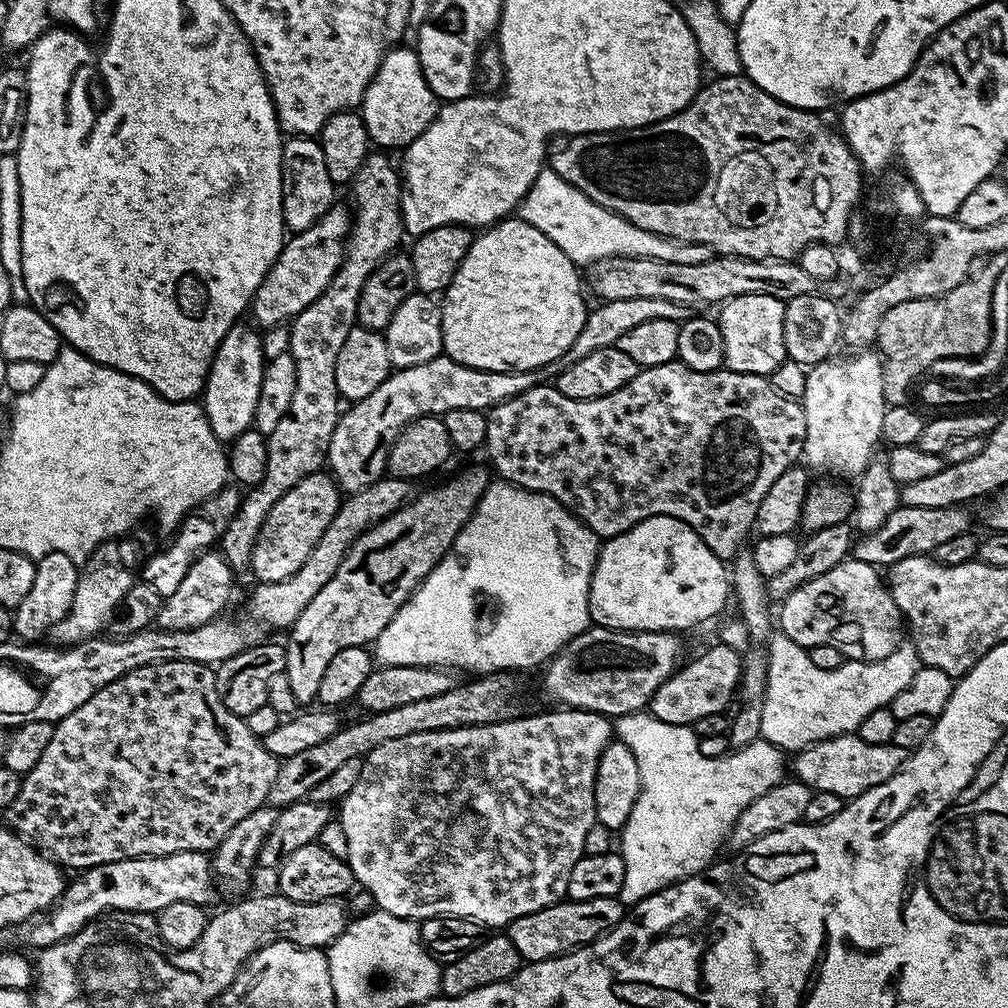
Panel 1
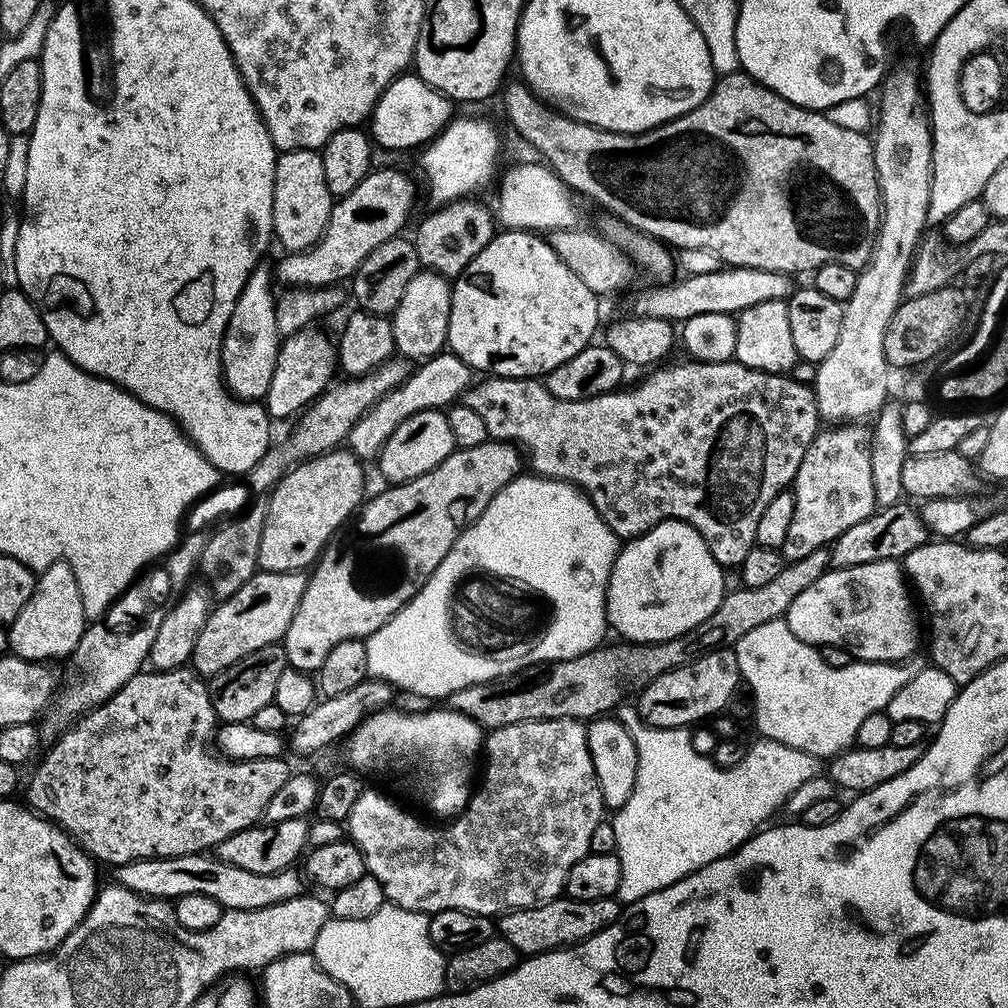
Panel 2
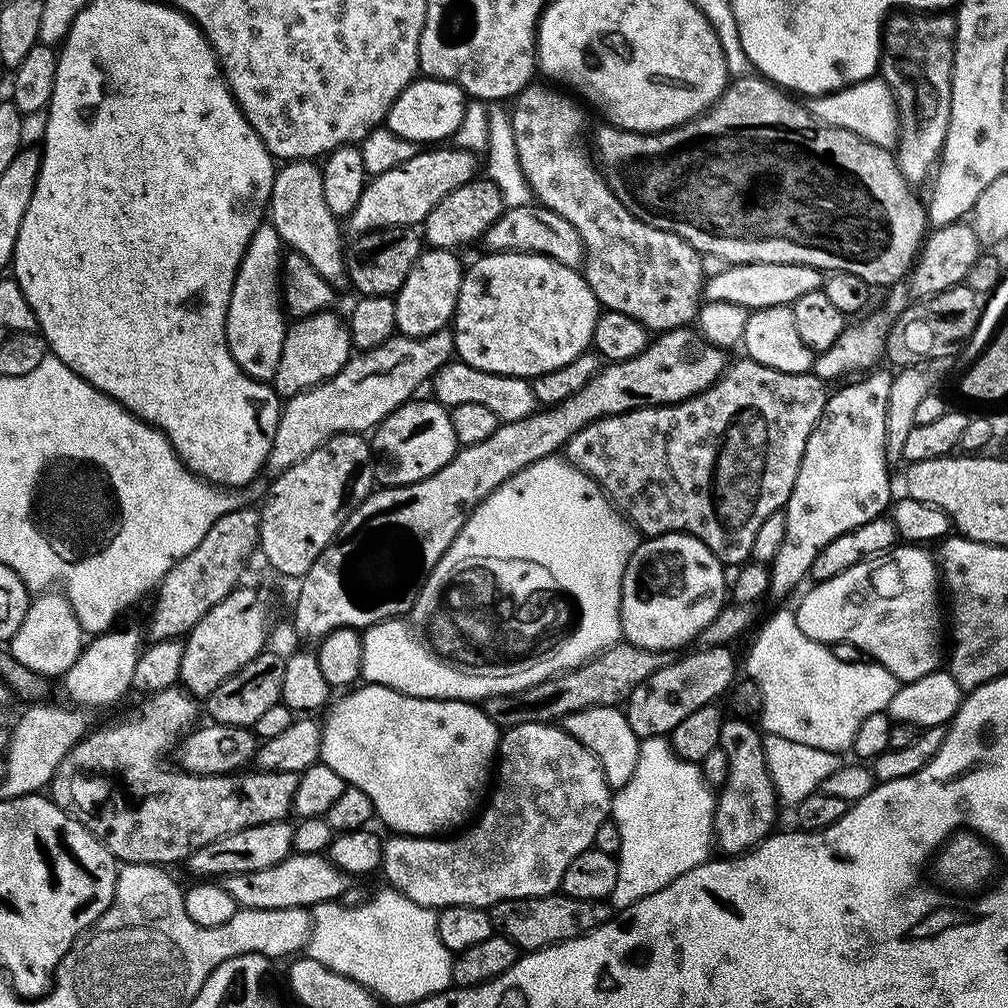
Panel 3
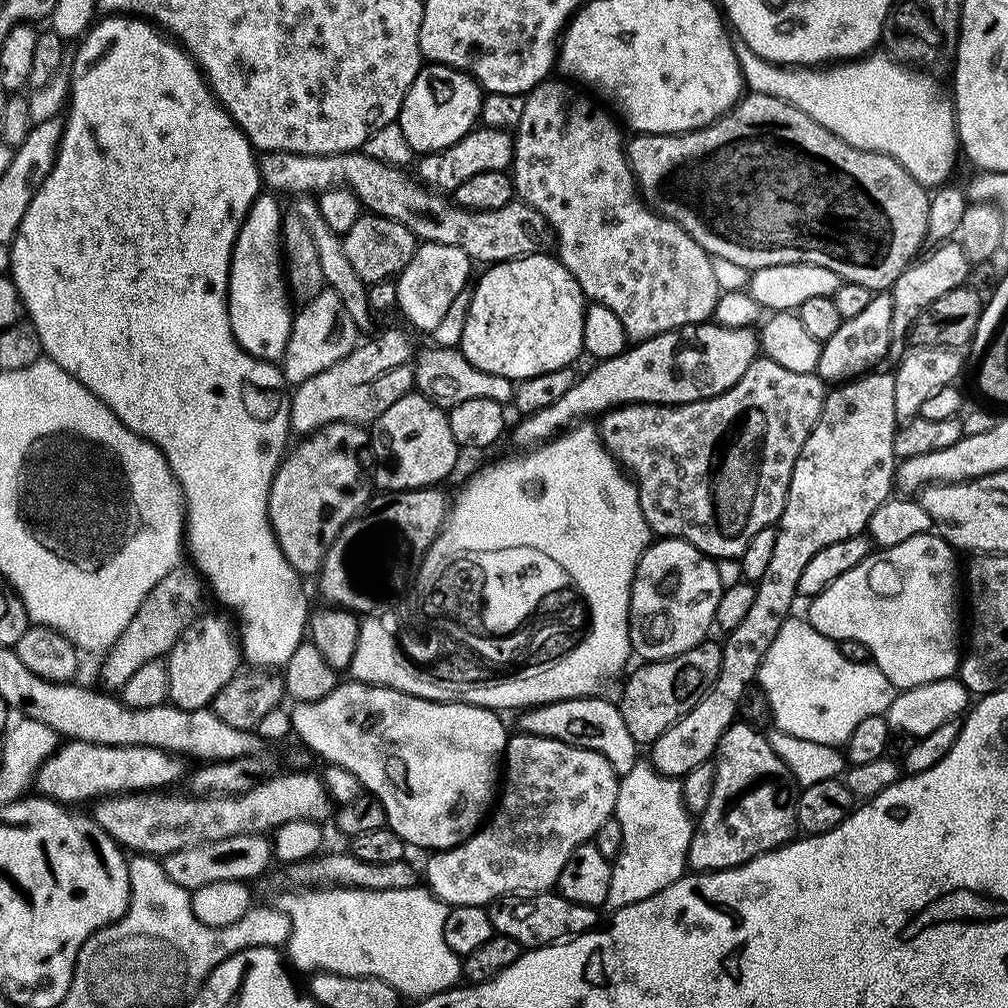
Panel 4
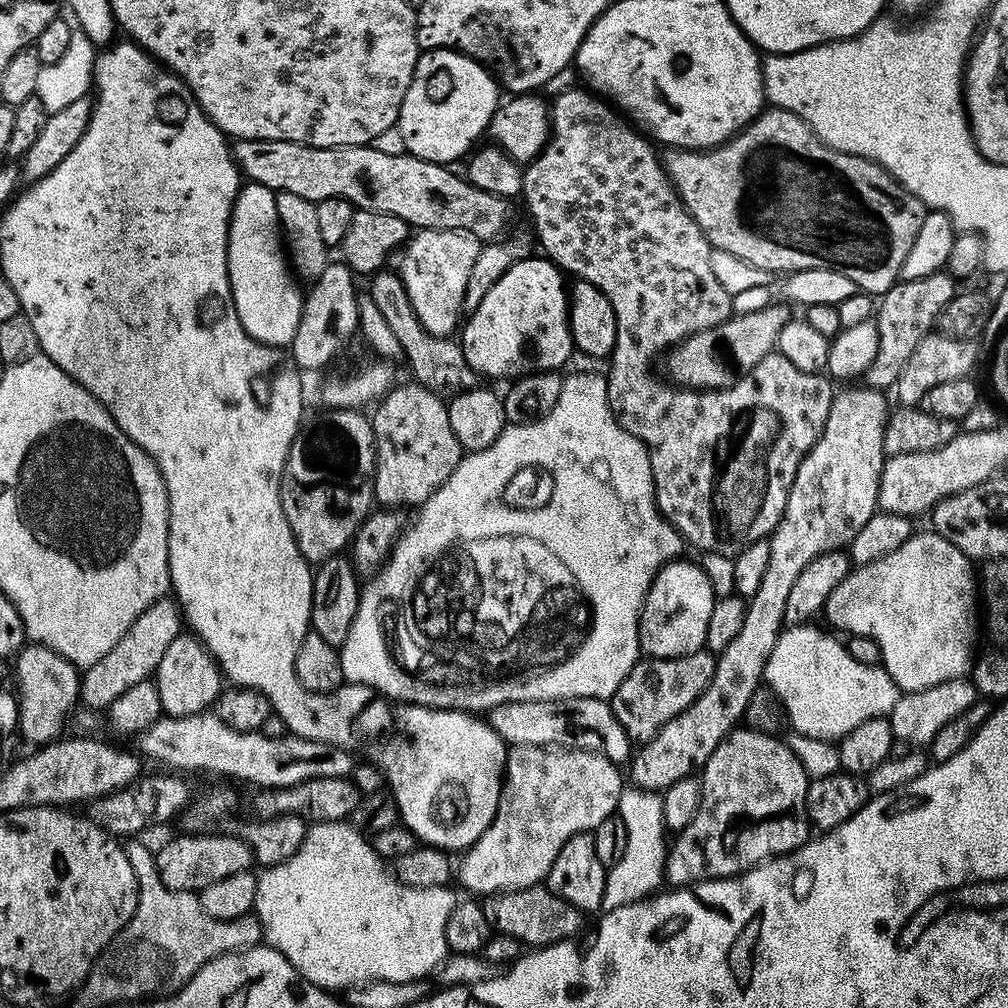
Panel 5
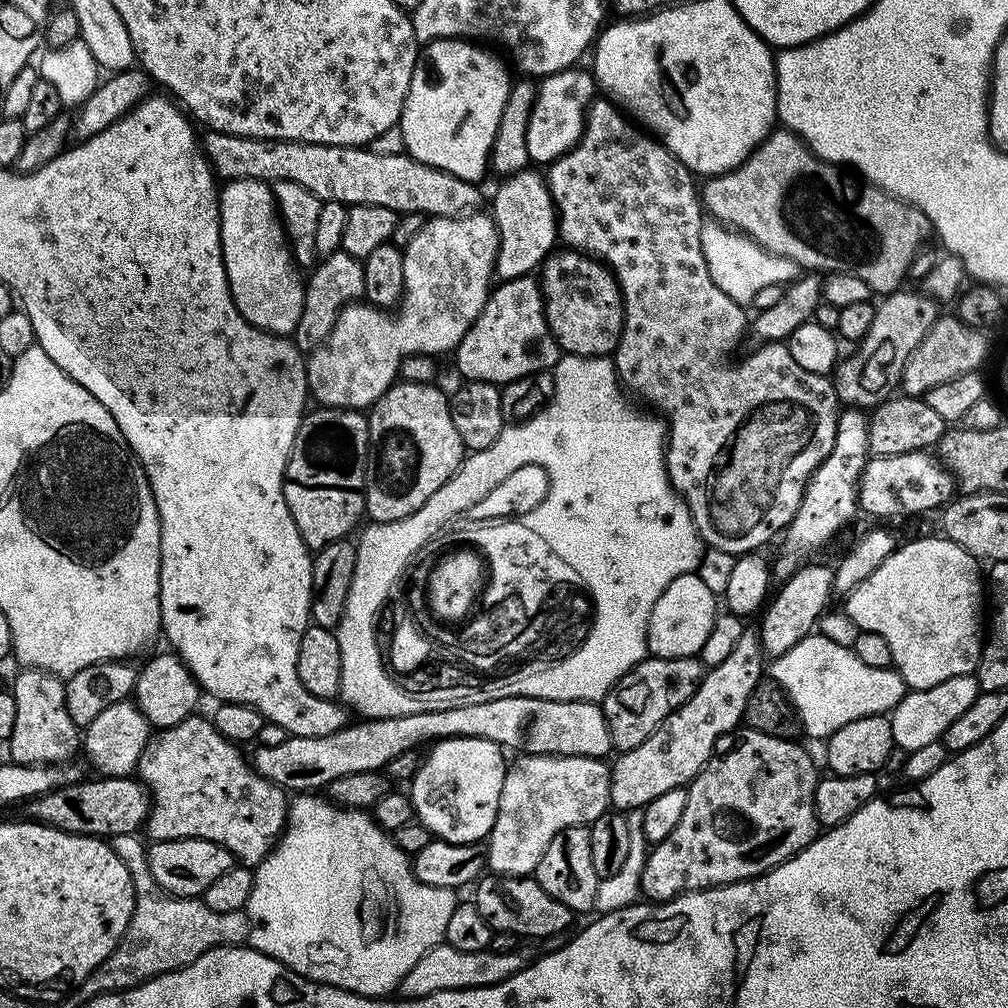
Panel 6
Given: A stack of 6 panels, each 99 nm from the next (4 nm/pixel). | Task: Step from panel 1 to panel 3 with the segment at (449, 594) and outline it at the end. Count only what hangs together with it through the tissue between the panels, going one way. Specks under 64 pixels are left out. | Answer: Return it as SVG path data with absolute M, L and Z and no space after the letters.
M559 455L547 456L514 474L502 486L498 486L491 494L474 509L468 516L468 521L458 530L454 542L442 554L438 566L428 579L424 581L428 592L420 592L417 602L424 608L432 605L436 600L436 591L444 580L452 573L456 564L464 564L471 556L528 556L528 560L540 560L540 564L548 564L556 577L567 588L572 588L576 596L580 596L580 604L584 604L584 624L580 632L556 652L556 656L530 666L530 675L527 678L520 676L503 676L502 678L485 678L485 676L460 676L460 672L452 672L452 668L444 668L440 660L435 660L428 651L421 646L418 638L414 638L414 630L406 627L406 619L393 618L383 620L381 624L372 624L363 629L364 645L362 646L361 677L369 684L381 684L387 688L398 690L407 696L417 696L427 700L466 700L469 702L483 702L489 696L505 696L511 692L521 692L531 684L542 682L548 676L557 672L566 672L584 664L600 652L605 652L621 639L620 630L620 591L622 578L634 550L642 543L641 537L633 528L629 520L616 509L616 505L604 495L604 492L582 470L578 470L567 459Z

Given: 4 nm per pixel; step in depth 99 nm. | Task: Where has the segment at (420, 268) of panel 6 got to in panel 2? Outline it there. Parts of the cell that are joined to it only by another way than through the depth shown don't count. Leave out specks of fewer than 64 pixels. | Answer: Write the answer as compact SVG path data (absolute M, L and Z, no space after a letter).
M427 270L417 272L410 286L406 286L406 294L402 294L402 302L398 302L390 317L394 326L396 352L401 357L412 362L423 362L447 345L451 301L452 284L449 277Z

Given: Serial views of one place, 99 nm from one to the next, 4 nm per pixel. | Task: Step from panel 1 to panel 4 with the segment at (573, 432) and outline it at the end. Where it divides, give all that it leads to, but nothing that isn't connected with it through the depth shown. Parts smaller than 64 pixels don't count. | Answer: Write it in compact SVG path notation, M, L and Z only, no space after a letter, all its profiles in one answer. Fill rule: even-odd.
M459 347L420 348L416 354L416 379L414 388L421 396L433 400L435 404L447 410L458 402L466 402L466 398L494 398L494 402L507 405L514 391L513 381L502 378L502 374L486 374L486 370L478 370L465 358ZM758 358L750 366L750 370L746 370L746 374L742 374L742 378L738 378L734 387L714 398L674 405L623 404L620 408L611 408L609 412L603 413L602 419L599 421L601 424L598 424L598 431L608 453L635 480L642 514L652 533L660 538L690 542L690 546L702 550L713 558L721 558L720 556L738 558L746 550L750 538L754 538L754 534L758 534L758 530L773 527L779 521L786 502L790 478L794 474L794 462L798 462L798 454L802 454L802 446L806 446L806 438L810 438L818 418L822 415L825 395L826 384L817 376L816 372L797 374L795 370L786 370L786 366L778 366L778 362L767 358Z

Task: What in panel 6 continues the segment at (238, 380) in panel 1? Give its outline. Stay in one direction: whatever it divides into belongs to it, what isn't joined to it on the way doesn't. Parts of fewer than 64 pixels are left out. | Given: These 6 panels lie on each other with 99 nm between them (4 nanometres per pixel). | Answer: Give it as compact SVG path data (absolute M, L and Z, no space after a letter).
M229 180L219 194L220 245L238 310L263 332L274 332L277 336L295 333L302 318L305 281L293 260L273 189L262 180Z

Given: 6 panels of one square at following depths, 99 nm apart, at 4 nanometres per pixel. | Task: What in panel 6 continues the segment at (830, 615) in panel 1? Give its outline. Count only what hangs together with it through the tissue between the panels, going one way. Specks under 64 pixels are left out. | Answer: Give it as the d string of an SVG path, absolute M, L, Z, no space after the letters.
M943 535L924 536L909 544L901 543L870 578L847 593L844 608L859 631L882 634L882 638L890 642L895 671L909 689L938 686L938 682L946 682L946 678L971 676L986 639L986 584L979 567L976 557L962 550L962 546L945 540Z

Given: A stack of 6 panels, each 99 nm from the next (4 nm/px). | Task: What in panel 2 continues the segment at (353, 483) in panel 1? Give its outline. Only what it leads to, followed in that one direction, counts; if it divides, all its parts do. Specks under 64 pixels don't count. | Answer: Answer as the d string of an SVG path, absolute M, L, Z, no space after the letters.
M451 350L428 357L417 368L420 369L417 372L416 369L409 371L398 387L390 390L390 394L381 398L369 412L362 414L362 418L358 418L358 422L350 430L346 444L357 461L375 461L390 434L394 434L394 430L398 430L398 426L402 426L402 422L410 418L410 414L418 414L431 408L447 409L457 403L474 383L474 370Z

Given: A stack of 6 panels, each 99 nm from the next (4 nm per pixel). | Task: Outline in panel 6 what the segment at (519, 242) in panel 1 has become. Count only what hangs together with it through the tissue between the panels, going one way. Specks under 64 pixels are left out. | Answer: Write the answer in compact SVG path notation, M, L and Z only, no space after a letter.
M532 276L497 283L484 303L484 309L454 349L456 368L465 381L481 380L497 386L514 382L526 374L555 369L561 355L544 317L540 285Z

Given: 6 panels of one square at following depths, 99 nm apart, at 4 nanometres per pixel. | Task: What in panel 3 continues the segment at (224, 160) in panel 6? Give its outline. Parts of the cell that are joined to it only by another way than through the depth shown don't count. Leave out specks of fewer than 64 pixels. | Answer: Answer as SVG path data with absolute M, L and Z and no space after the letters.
M529 202L517 208L505 207L498 222L494 222L494 226L490 226L490 230L486 230L482 244L483 247L486 246L485 249L488 252L539 252L541 256L550 258L567 268L579 269L584 262L584 243L582 238L578 238L578 232L574 230L574 226L570 226L570 222L566 222L566 218L562 218L562 214L554 214L554 210L536 202Z

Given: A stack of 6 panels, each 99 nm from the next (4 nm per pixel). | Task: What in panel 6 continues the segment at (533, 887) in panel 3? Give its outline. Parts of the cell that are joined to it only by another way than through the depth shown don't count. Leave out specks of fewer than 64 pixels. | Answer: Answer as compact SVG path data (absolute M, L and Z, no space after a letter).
M517 755L517 760L507 765L502 794L498 798L498 814L494 818L492 833L486 837L486 864L493 873L502 876L532 876L546 846L556 835L567 828L592 825L600 815L609 811L611 767L594 756L534 756Z

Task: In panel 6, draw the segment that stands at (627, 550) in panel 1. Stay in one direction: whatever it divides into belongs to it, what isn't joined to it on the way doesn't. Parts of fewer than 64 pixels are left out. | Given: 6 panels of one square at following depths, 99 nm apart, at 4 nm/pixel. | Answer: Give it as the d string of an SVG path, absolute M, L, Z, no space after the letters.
M689 574L674 578L666 590L662 590L662 598L654 602L654 610L650 610L648 623L648 651L658 658L699 657L706 637L710 635L710 626L714 626L718 615L718 596L700 577L700 574Z

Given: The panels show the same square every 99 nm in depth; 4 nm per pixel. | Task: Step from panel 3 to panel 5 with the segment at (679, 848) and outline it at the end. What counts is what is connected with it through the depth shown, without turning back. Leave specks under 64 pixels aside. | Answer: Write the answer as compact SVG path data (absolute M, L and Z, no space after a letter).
M635 786L625 787L620 794L618 815L626 824L626 852L616 866L607 869L606 886L600 903L604 912L647 900L665 883L664 863L668 857L670 840L664 826L661 797L654 792L643 792Z

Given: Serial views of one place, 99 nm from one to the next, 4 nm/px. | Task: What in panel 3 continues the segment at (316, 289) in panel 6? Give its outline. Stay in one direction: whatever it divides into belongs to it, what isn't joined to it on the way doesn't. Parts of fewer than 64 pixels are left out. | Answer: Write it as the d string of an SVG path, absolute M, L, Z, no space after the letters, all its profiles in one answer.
M336 310L312 313L287 325L282 342L282 358L278 358L278 370L270 383L276 389L277 396L293 396L338 374L338 370L342 370L353 355L345 317L339 316Z

